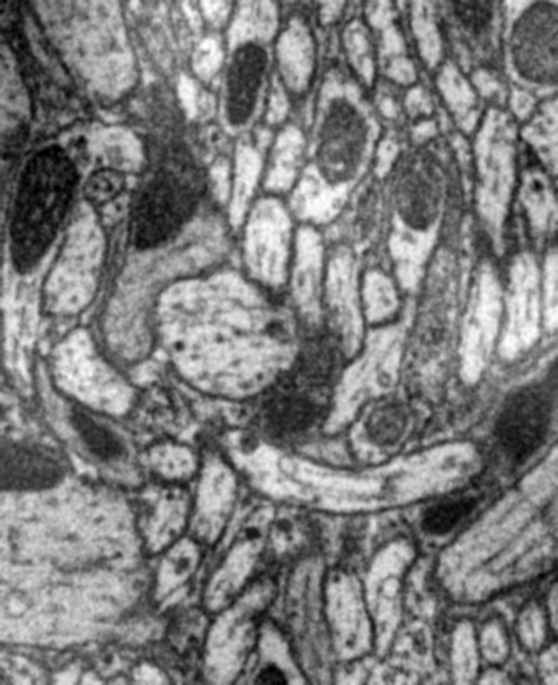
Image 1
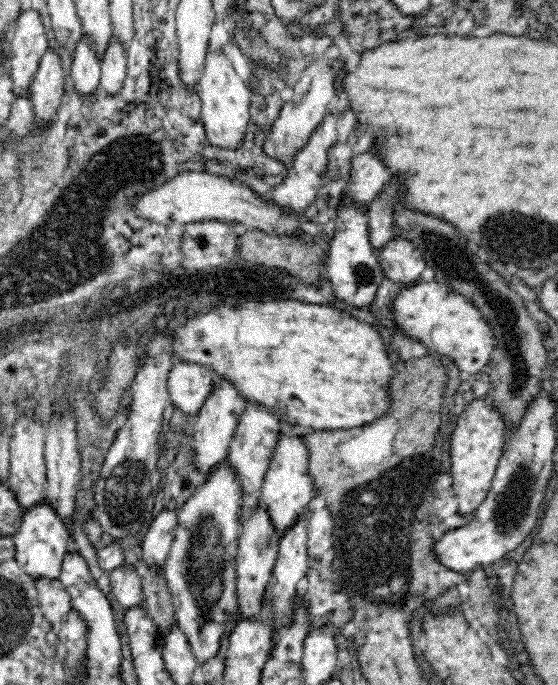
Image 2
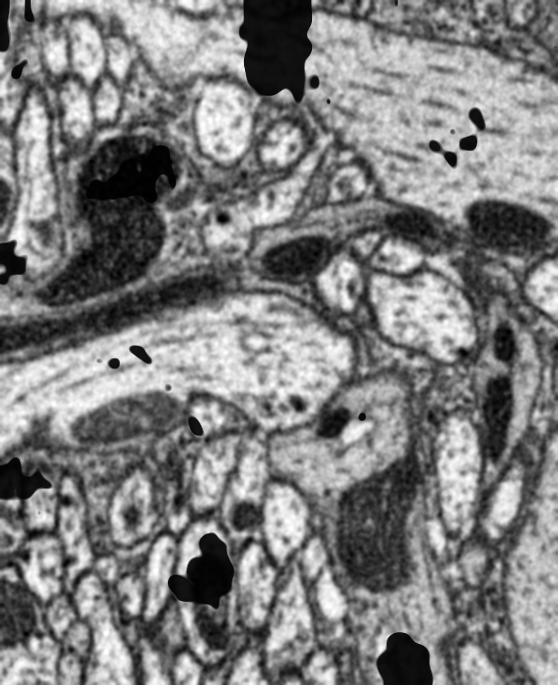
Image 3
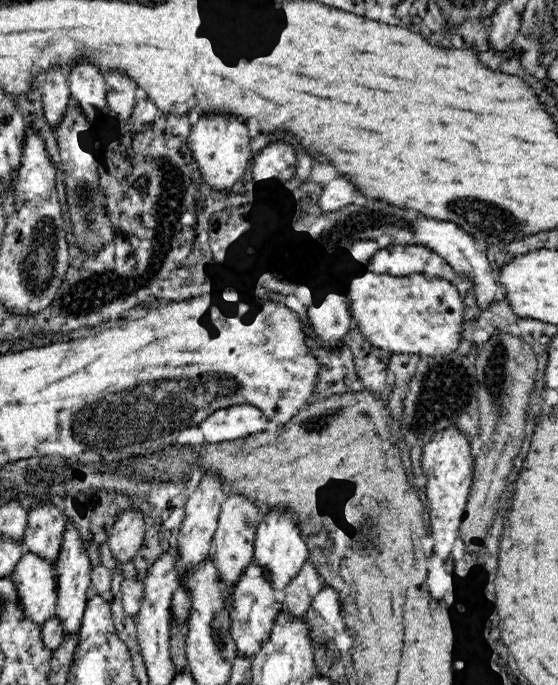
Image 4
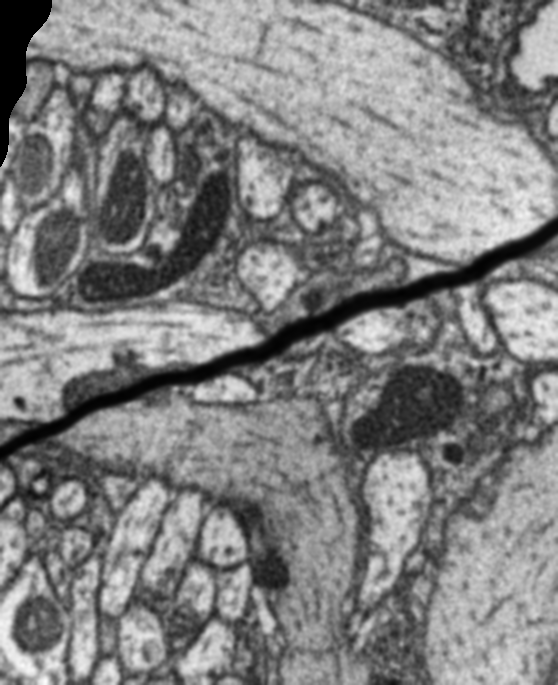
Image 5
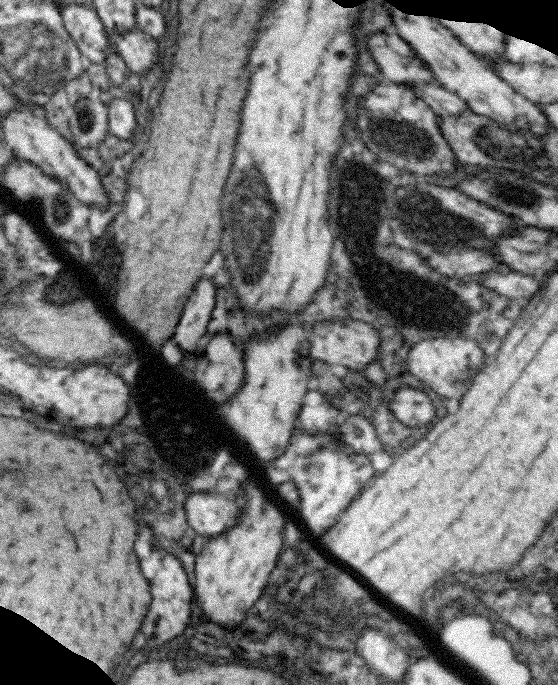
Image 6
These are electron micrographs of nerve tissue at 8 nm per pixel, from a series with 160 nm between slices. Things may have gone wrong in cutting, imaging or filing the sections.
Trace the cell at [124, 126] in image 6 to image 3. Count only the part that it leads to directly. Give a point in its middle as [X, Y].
[133, 512]

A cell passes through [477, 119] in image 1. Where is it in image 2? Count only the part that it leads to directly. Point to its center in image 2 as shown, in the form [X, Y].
[103, 677]

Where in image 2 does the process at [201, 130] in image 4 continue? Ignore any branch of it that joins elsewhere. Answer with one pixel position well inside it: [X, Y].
[225, 101]

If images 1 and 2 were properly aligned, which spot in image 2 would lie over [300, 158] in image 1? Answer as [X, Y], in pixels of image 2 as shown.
[248, 524]

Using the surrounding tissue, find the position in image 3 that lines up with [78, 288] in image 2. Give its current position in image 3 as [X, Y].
[74, 292]

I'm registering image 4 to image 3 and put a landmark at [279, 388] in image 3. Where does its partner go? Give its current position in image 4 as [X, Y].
[279, 388]

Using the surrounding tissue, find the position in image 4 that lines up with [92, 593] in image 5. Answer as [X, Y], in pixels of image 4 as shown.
[158, 642]

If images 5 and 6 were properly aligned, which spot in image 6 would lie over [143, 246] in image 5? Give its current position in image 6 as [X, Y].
[404, 242]

